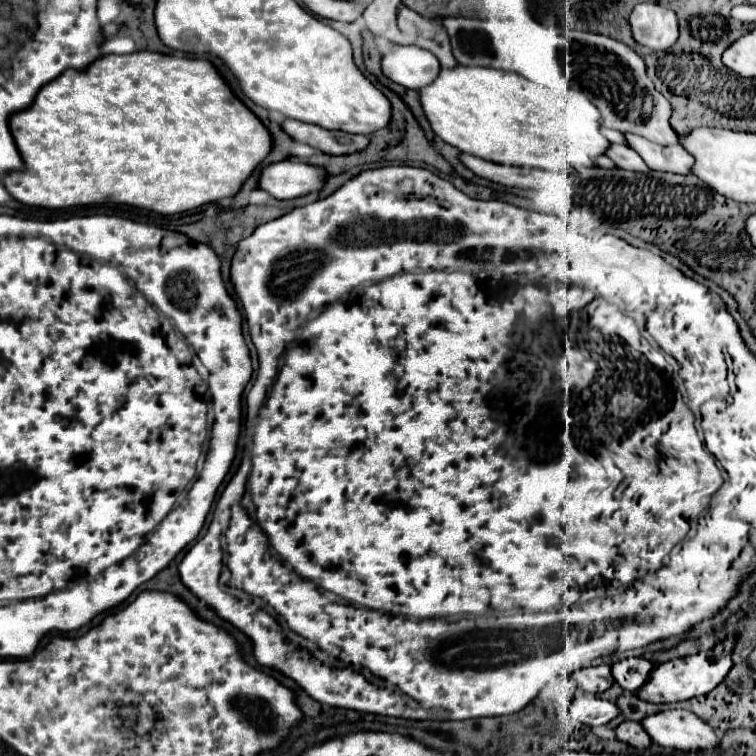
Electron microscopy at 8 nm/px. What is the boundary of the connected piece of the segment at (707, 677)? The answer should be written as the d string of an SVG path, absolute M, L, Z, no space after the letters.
M728 635L724 641L714 645L714 649L700 651L696 655L688 655L688 657L680 657L680 659L672 659L668 663L662 663L650 673L648 683L644 687L640 687L634 695L642 697L644 701L650 701L650 703L676 703L676 701L686 701L686 699L708 693L732 669L732 665L734 665L734 661L732 661L734 645L736 645L736 637Z

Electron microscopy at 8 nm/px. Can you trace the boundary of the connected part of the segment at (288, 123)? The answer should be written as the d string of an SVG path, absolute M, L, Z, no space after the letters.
M284 119L282 129L300 143L320 149L328 155L348 155L364 149L368 145L366 135L352 135L344 131L328 131L310 123L302 123L296 119Z

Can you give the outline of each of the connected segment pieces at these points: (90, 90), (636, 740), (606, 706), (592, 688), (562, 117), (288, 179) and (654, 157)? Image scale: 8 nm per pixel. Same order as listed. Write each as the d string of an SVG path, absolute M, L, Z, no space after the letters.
M136 51L128 55L102 55L84 71L68 69L64 71L56 81L50 81L46 87L40 89L34 103L10 117L10 131L16 141L16 147L22 155L24 167L20 171L12 171L2 177L2 183L6 191L24 205L30 207L44 207L44 209L66 209L76 205L94 205L94 203L124 203L138 209L148 209L160 215L174 215L184 213L188 209L196 209L204 203L214 203L224 197L234 197L242 181L250 177L254 167L270 153L272 149L272 137L268 129L260 123L260 119L240 101L234 97L226 81L220 77L216 67L206 59L186 59L186 57L174 57L174 55L162 55L152 51Z
M624 721L616 727L616 735L620 741L636 747L636 749L648 749L652 747L652 739L644 731L644 727L636 721Z
M578 693L576 699L572 701L572 713L576 717L580 717L580 721L584 725L600 727L600 725L606 725L608 721L616 719L620 715L620 709L612 701L604 701L604 699L592 697L592 695Z
M598 665L598 667L588 667L580 669L572 675L578 681L578 687L586 693L604 693L606 689L612 687L614 677L610 671L610 665Z
M452 67L442 69L434 83L418 91L424 115L430 121L432 131L444 143L460 149L462 153L476 155L486 161L496 161L500 165L528 165L546 171L578 171L584 161L604 155L610 145L600 133L600 111L578 87L570 87L566 93L558 93L540 87L526 77L510 71L500 71L492 67Z
M294 159L270 163L262 169L258 187L276 199L296 199L312 191L320 191L326 181L324 169Z
M624 133L624 137L626 137L626 145L630 149L634 149L650 169L682 173L682 175L690 173L692 157L688 153L684 153L684 149L680 149L678 143L670 145L670 147L662 147L662 145L656 145L638 135Z

